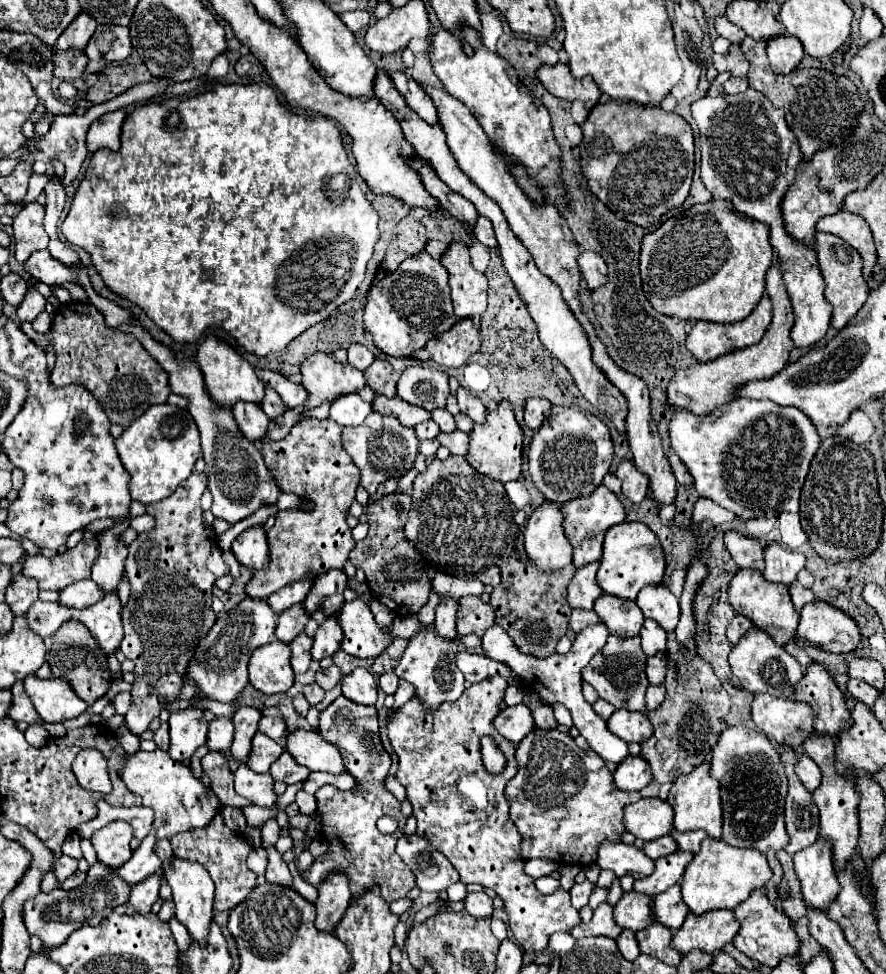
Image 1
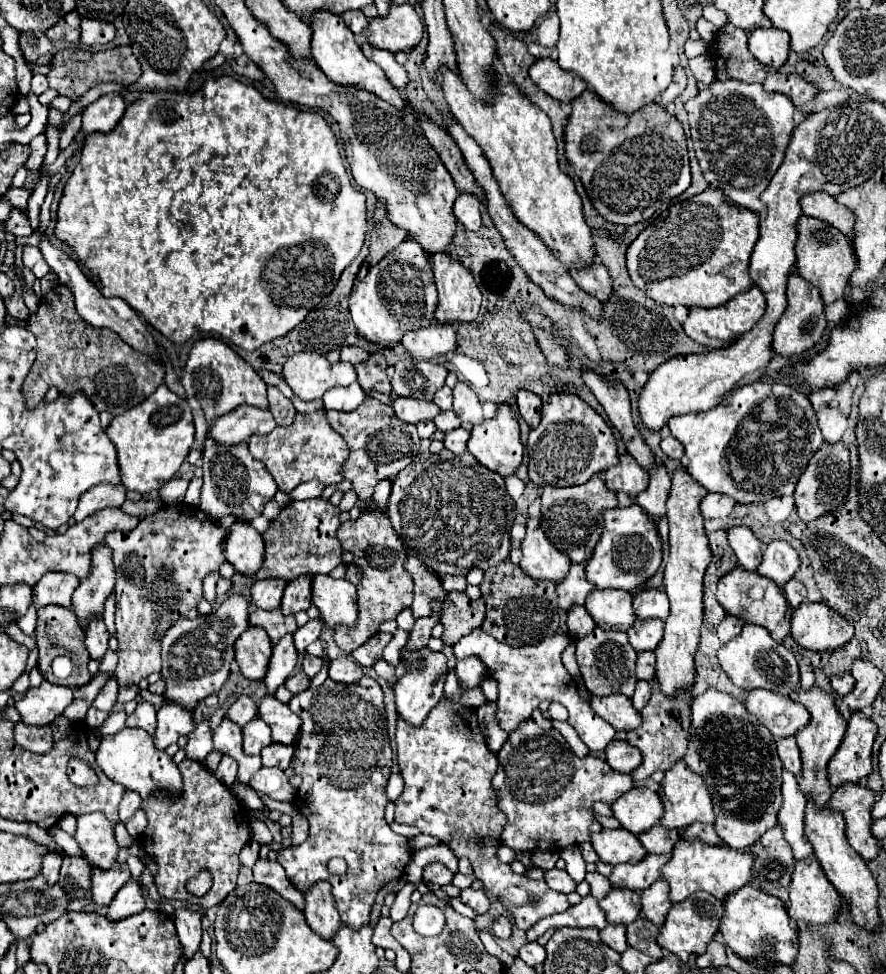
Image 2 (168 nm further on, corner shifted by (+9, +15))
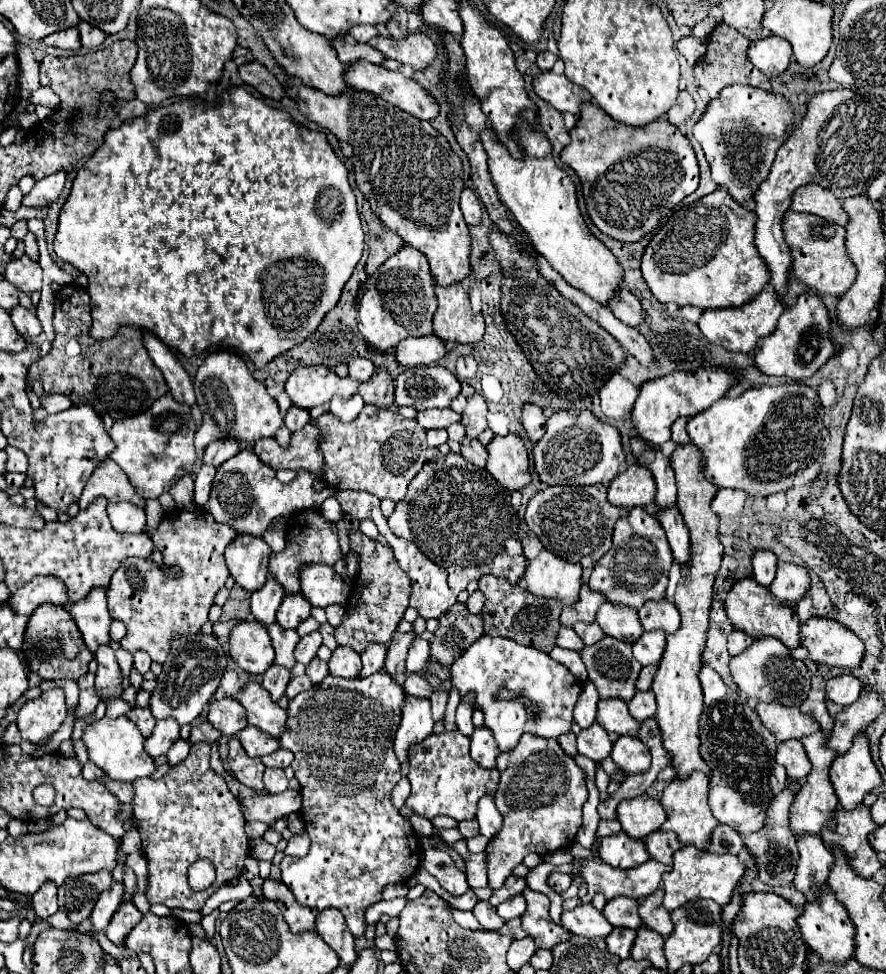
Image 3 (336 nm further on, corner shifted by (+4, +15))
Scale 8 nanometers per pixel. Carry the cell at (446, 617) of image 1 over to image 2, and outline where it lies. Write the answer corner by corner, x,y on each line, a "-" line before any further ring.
434,603
434,613
430,617
420,617
414,623
414,629
408,635
408,643
406,643
406,651
414,651
414,649
422,649
428,645
430,639
430,631
432,627
440,621
440,603

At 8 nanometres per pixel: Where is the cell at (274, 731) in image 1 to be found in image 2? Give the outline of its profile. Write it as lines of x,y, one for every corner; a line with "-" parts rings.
240,695
224,713
226,719
234,721
238,727
244,727
248,721
252,721
256,717
258,709
256,709
256,701
248,695

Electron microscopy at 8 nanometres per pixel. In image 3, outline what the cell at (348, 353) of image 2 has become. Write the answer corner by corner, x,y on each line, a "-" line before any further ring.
365,357
351,359
347,365
349,365
349,375
357,381
367,381
371,377
371,373
375,371
375,365

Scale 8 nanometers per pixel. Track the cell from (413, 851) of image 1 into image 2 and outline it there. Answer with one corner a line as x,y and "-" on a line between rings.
430,863
424,867
424,881
436,883
436,885
448,885
452,881
454,873
442,865
442,863

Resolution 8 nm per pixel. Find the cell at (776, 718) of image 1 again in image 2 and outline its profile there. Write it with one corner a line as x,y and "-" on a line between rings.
766,689
750,691
744,705
776,739
796,735
810,721
810,713
800,703

